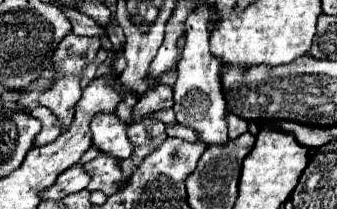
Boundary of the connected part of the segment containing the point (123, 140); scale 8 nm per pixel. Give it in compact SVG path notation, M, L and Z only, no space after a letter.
M96 114L90 122L92 146L102 154L124 160L132 154L132 142L126 136L126 124L118 120L116 114Z

